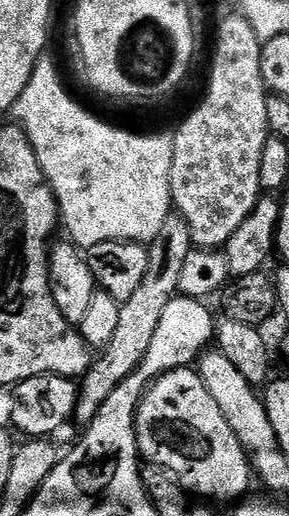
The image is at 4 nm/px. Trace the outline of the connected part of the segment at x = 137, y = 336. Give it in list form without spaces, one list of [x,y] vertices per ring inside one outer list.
[[[170,214],[163,222],[163,230],[148,245],[149,257],[147,258],[147,274],[143,283],[137,287],[131,298],[120,301],[119,323],[115,334],[111,334],[111,342],[100,353],[99,359],[93,367],[80,377],[77,390],[77,408],[73,411],[73,420],[87,426],[99,414],[99,408],[123,382],[143,362],[143,354],[151,346],[151,337],[159,327],[159,318],[163,318],[163,310],[167,310],[167,302],[171,302],[178,295],[180,286],[179,278],[182,277],[183,266],[186,259],[195,248],[187,222],[176,214]]]

